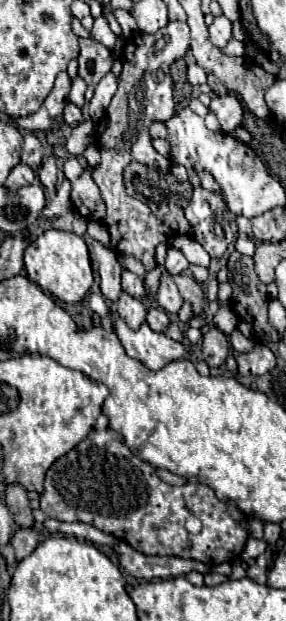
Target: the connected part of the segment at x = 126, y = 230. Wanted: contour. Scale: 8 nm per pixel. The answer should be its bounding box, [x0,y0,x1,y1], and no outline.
[92,21,190,269]

